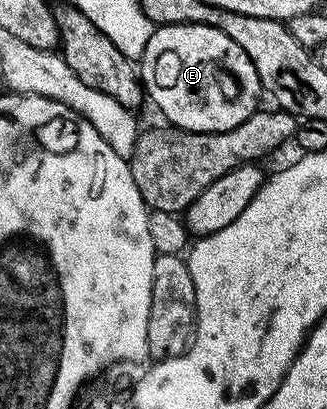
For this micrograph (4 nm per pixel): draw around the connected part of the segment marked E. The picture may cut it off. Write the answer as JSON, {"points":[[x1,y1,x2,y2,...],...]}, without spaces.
{"points":[[180,23,167,25,154,30,151,41,147,41,147,49,139,56,139,74,146,96,170,119,174,128,183,131,226,131,235,129,253,112,258,110,257,94,262,94,263,88,255,73,255,65,251,65,251,57,214,27,198,23]]}

